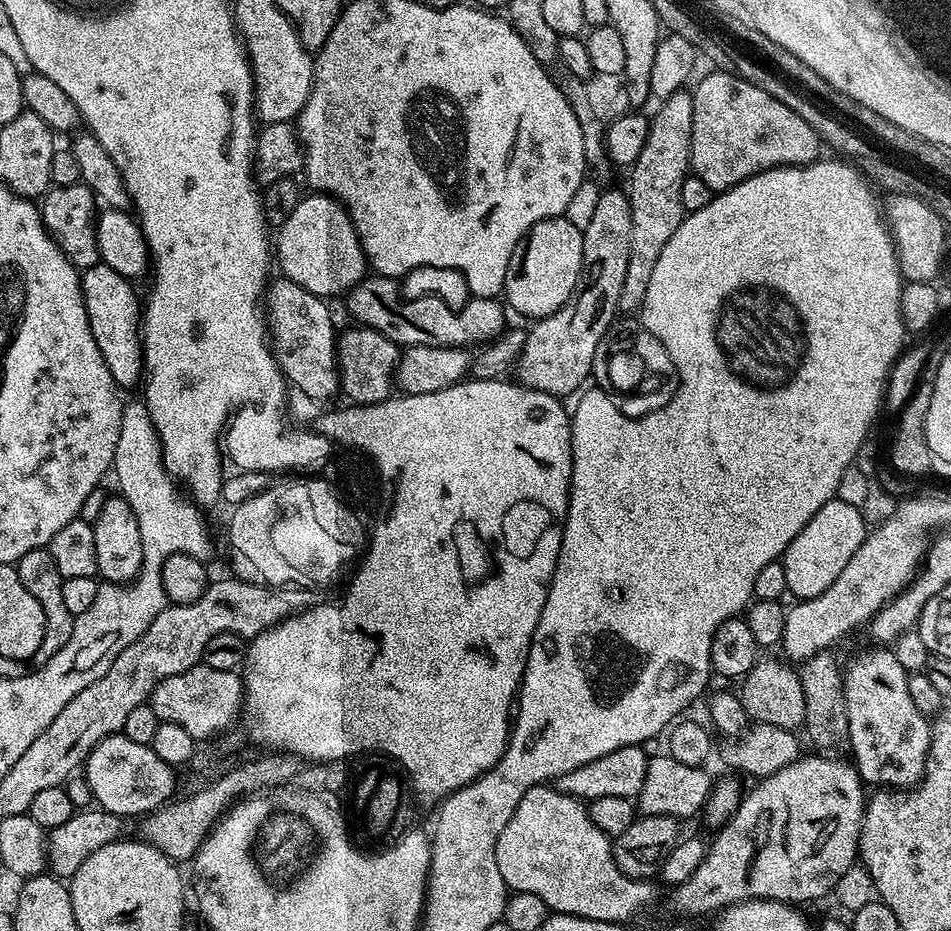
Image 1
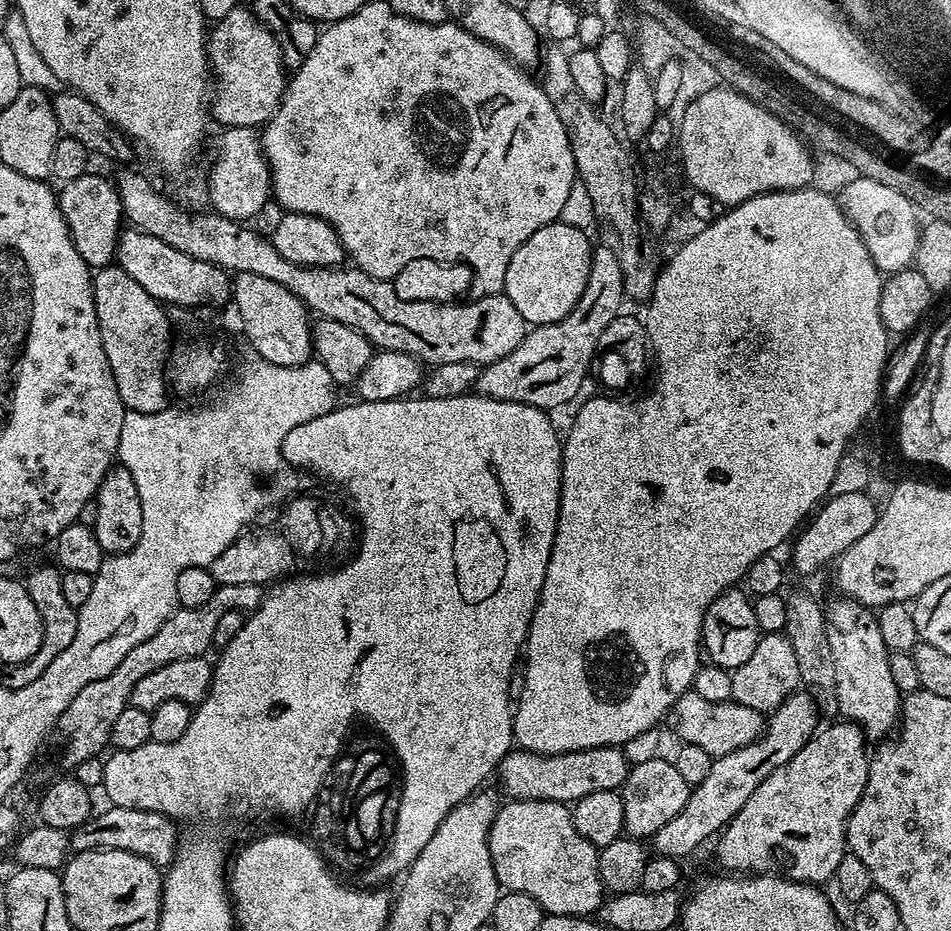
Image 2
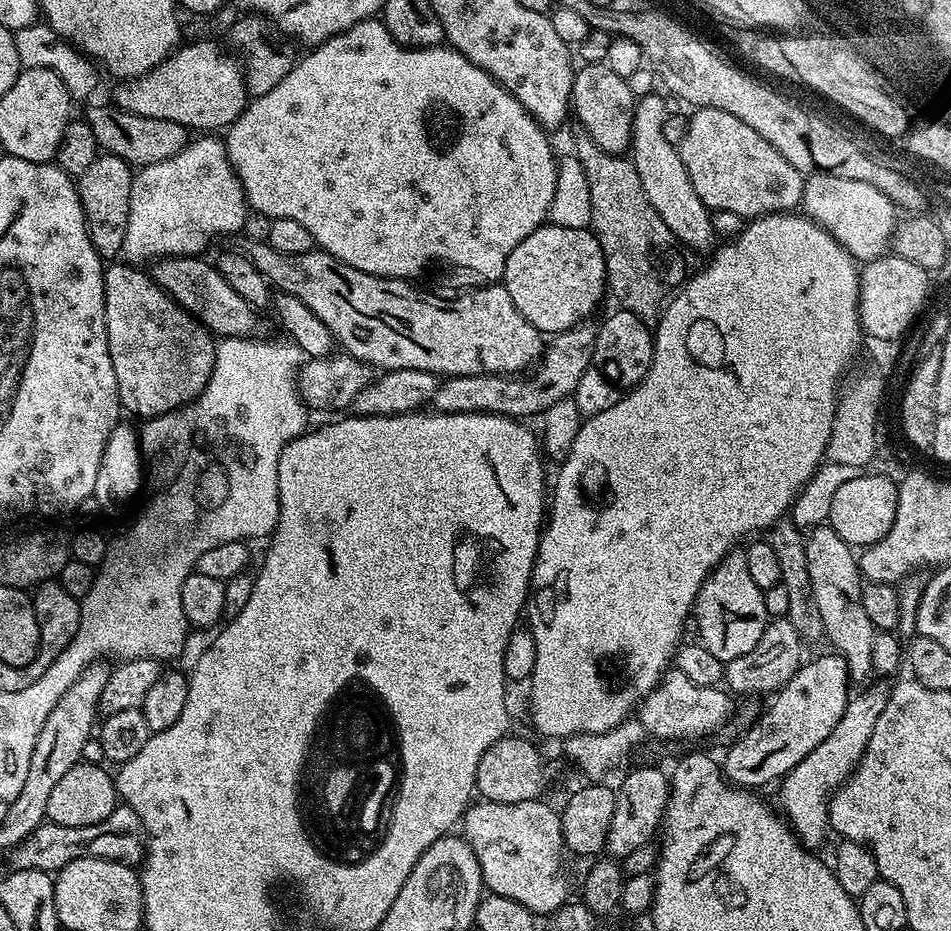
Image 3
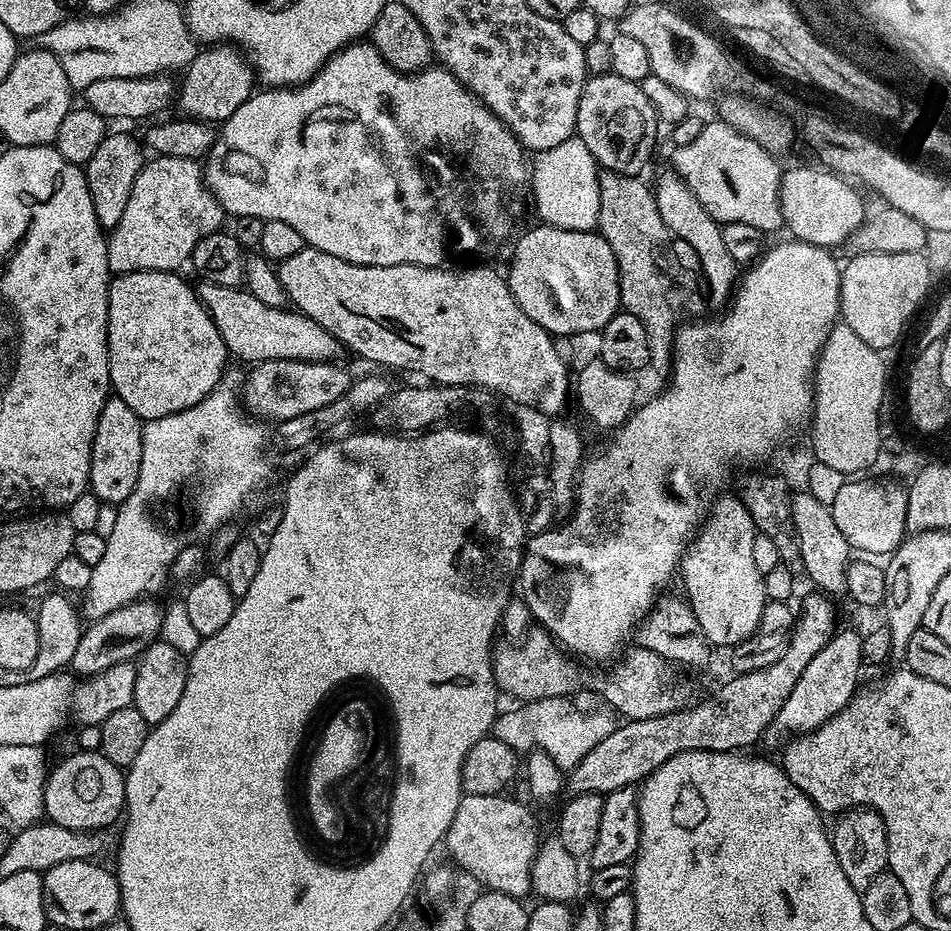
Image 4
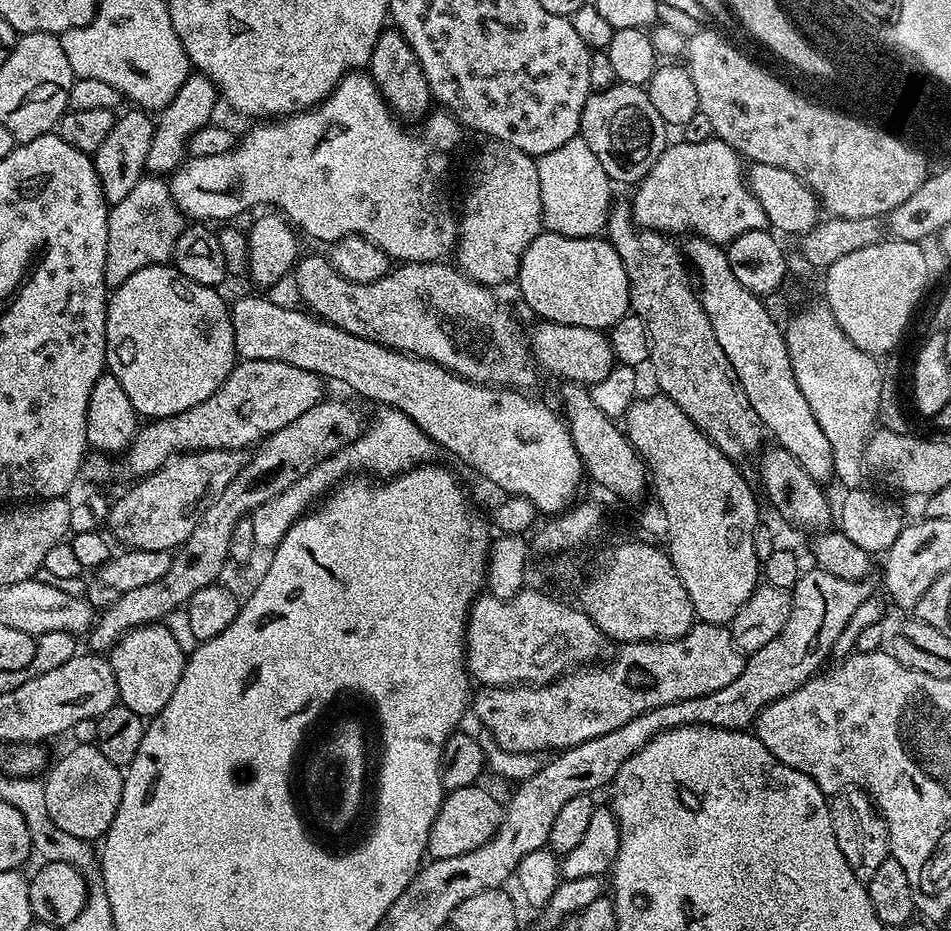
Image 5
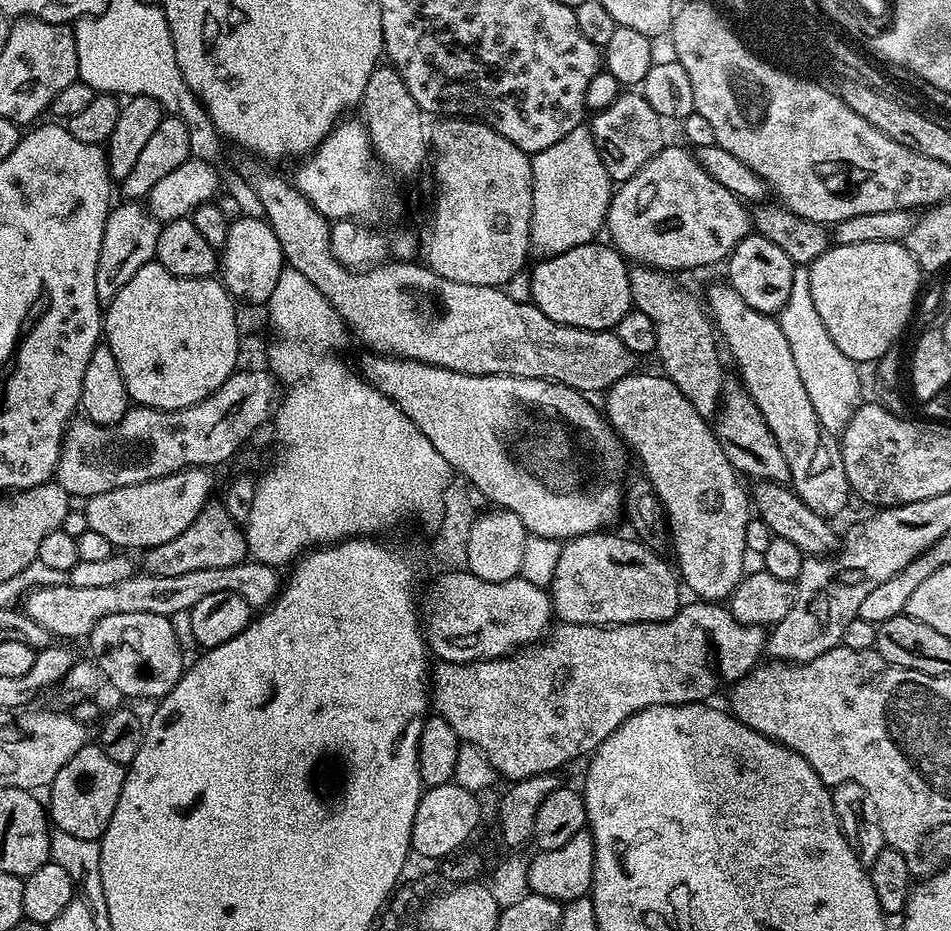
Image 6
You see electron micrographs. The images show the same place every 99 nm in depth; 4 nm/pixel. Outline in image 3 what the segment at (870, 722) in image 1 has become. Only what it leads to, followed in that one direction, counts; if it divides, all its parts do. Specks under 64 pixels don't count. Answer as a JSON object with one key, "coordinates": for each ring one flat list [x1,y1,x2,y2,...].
{"coordinates":[[821,526,807,533,804,549,806,570,810,570,810,586,814,586,814,602,818,605,827,643,836,647,833,649,846,662,848,675,853,681,871,677,870,649,874,647,878,629,872,625,862,606,862,577,853,545,844,541,833,528]]}

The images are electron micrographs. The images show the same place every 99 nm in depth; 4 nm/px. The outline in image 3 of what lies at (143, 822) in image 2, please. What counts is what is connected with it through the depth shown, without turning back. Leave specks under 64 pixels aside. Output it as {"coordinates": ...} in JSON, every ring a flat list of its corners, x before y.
{"coordinates":[[121,803,102,822,94,822,91,826,58,826,51,822,43,822,33,830,14,849,16,857,11,867,15,870,38,870,55,874,70,862,78,862,78,858,102,858,118,860,122,864,139,865,146,851,146,833,138,814,129,804]]}

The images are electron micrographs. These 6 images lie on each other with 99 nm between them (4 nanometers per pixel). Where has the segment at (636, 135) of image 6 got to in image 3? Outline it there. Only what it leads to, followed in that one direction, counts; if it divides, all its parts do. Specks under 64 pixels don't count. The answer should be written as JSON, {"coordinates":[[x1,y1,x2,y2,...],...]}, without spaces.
{"coordinates":[[581,63,575,69,572,78,572,107,571,111,574,116,580,119,583,131,594,142,598,142,598,146,602,146,607,152,615,152,624,154,629,151,632,143,632,123,634,122,634,110,638,97,631,92,627,79,618,74,614,74,614,70,610,70,608,65,603,64,585,64]]}

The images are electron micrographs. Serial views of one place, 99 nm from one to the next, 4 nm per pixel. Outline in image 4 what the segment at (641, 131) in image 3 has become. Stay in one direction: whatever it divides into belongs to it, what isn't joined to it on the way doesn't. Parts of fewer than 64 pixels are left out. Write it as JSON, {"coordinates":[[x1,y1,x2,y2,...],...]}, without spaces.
{"coordinates":[[667,171,658,173,656,184,654,183,658,214,662,214,662,222,666,222,673,237,679,243,681,240,696,255,696,260,700,263,700,272,708,283,708,292,712,295,713,302,720,304,719,306,727,305,738,283,738,265,730,250,726,250,726,242,722,238,722,225,709,214,706,206,702,206,702,202,698,202,694,190,686,186,686,182,677,172]]}

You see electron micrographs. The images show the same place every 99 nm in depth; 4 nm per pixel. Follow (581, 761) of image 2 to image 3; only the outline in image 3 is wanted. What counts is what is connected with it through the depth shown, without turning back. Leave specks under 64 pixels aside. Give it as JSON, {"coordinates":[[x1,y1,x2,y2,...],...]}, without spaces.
{"coordinates":[[509,734,503,736,478,762,476,792,480,800,489,800,495,804,517,804,541,799,552,780,552,768,548,760,524,736]]}

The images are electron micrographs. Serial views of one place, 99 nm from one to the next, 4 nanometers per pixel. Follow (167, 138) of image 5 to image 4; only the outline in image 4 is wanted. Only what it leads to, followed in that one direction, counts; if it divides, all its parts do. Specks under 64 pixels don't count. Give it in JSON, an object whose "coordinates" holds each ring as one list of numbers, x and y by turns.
{"coordinates":[[227,42,204,46,196,53,188,67,183,69,184,82,178,86,178,104,185,117,205,122,229,120,252,97,254,91,254,69,239,47]]}

